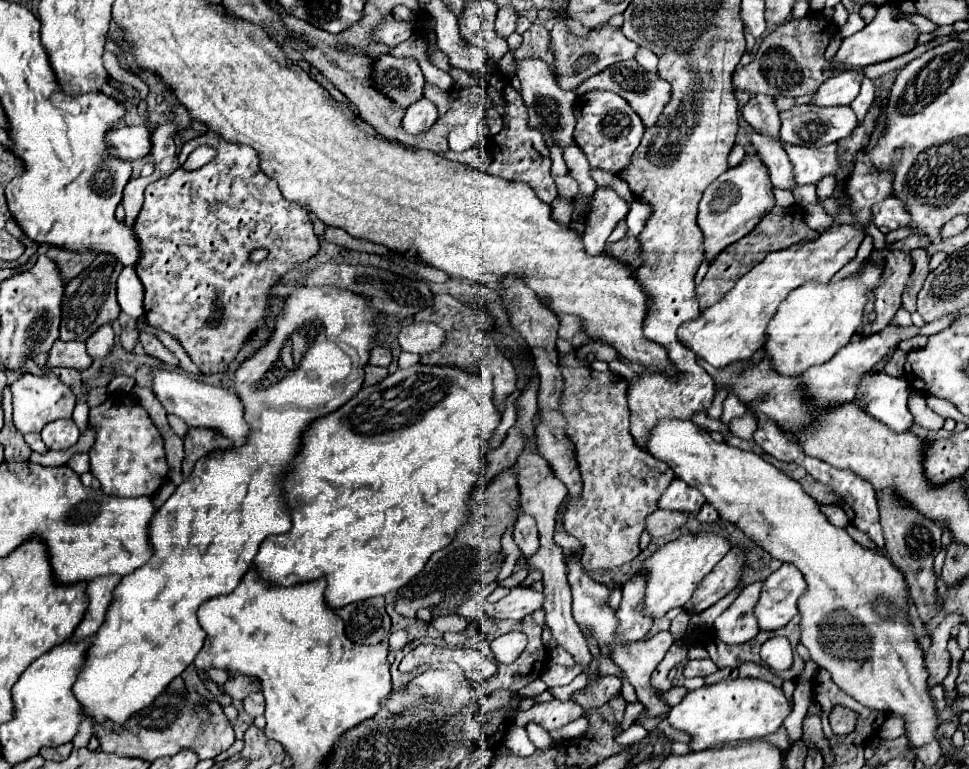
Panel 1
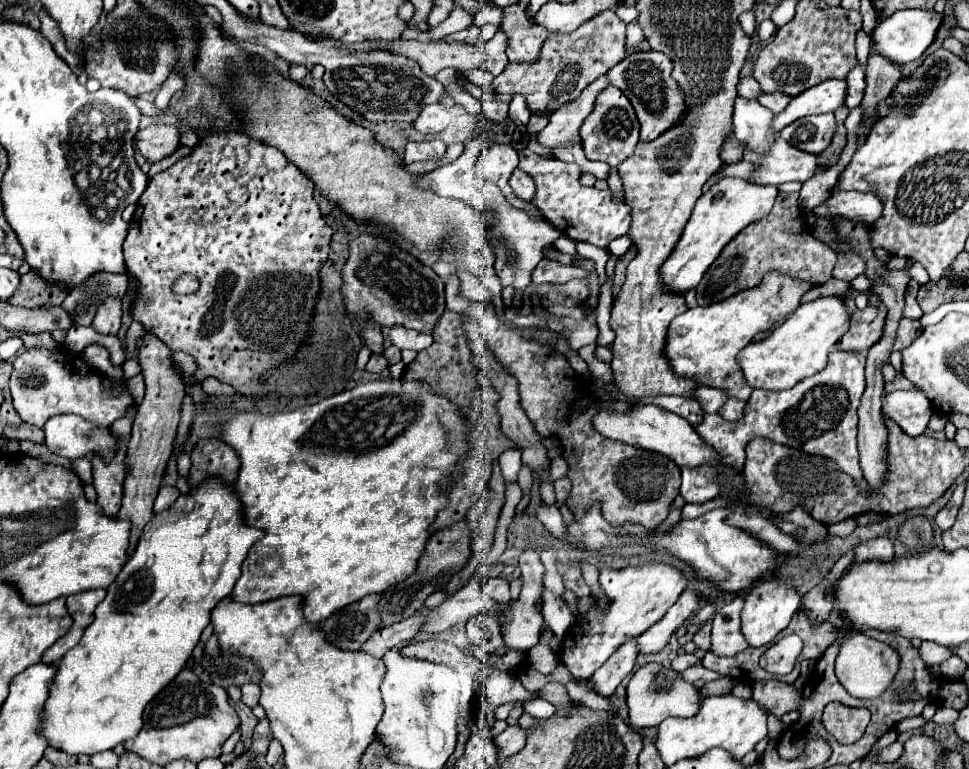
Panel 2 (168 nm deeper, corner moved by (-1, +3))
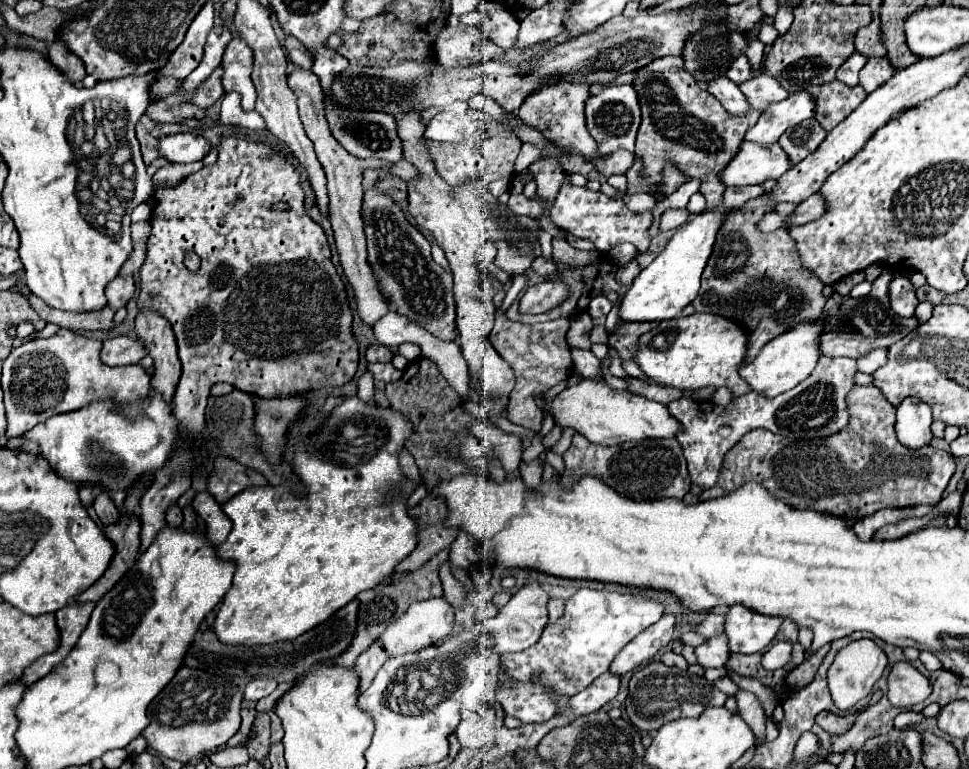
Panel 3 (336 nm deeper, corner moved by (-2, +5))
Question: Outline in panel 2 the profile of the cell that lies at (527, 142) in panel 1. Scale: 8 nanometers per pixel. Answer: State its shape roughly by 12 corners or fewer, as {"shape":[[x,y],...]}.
{"shape":[[519,167],[509,181],[515,195],[531,201],[535,184]]}

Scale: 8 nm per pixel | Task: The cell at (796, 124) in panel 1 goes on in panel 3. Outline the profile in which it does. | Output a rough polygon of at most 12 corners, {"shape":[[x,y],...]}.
{"shape":[[816,119],[790,127],[778,143],[794,163],[820,147],[826,129]]}

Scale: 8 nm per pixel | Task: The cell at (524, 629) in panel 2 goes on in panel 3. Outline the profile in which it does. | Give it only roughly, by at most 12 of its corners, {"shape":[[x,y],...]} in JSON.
{"shape":[[532,581],[516,591],[484,637],[500,655],[538,643],[550,597]]}

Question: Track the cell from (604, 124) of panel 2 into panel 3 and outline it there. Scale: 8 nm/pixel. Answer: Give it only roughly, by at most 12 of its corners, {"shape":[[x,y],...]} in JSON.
{"shape":[[634,87],[586,99],[598,159],[634,151],[640,105]]}

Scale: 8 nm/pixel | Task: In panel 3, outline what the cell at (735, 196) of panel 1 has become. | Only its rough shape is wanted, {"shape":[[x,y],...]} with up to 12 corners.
{"shape":[[726,187],[640,271],[626,321],[674,319],[700,289],[726,215],[764,193]]}

